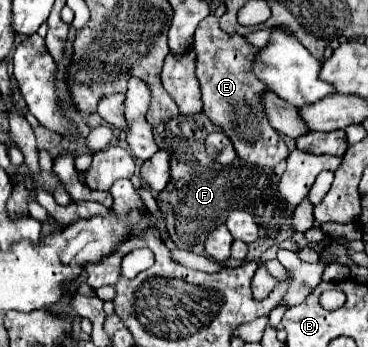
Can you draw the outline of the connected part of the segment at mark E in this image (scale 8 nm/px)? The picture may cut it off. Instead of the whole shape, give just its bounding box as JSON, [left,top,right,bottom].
[193,16,289,168]

